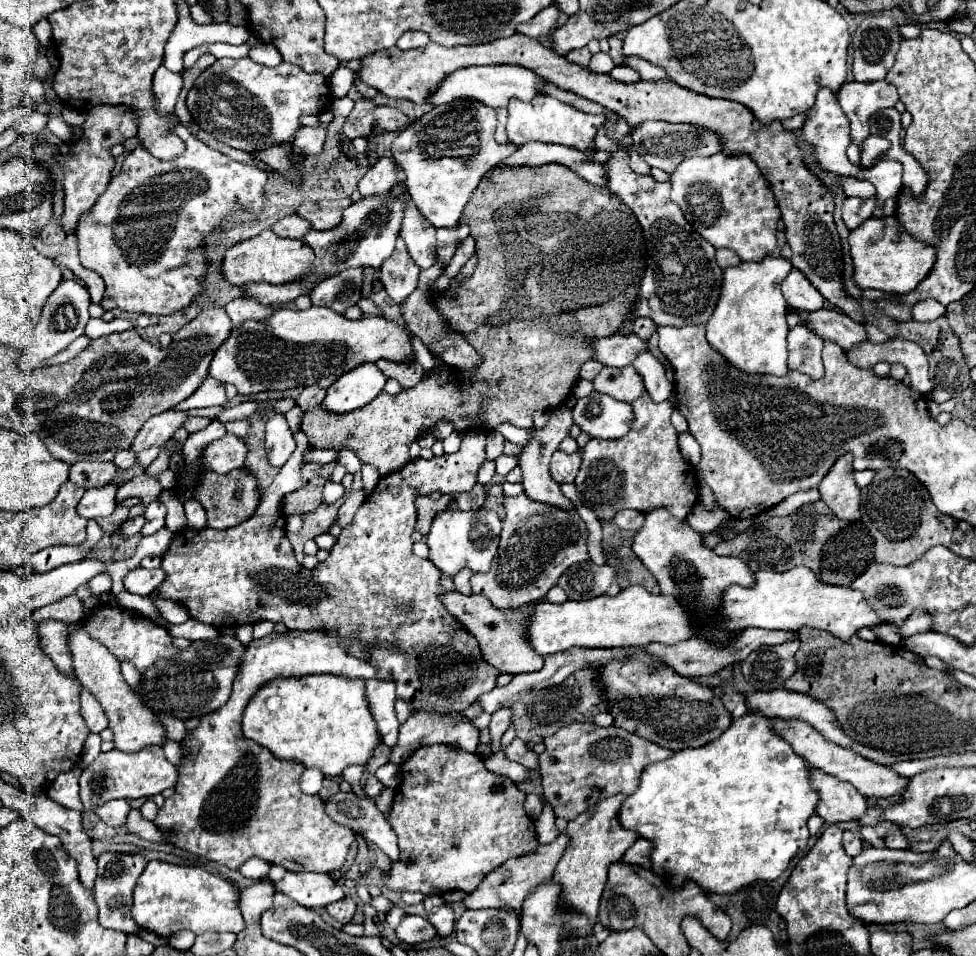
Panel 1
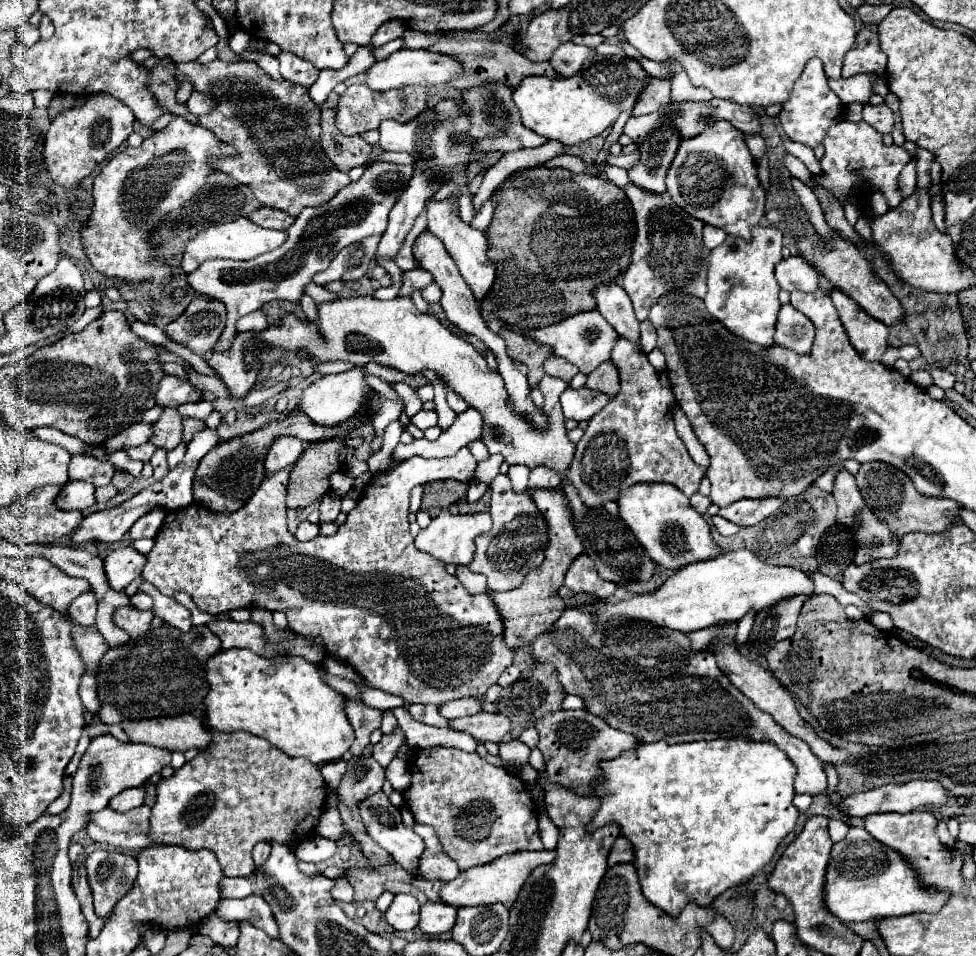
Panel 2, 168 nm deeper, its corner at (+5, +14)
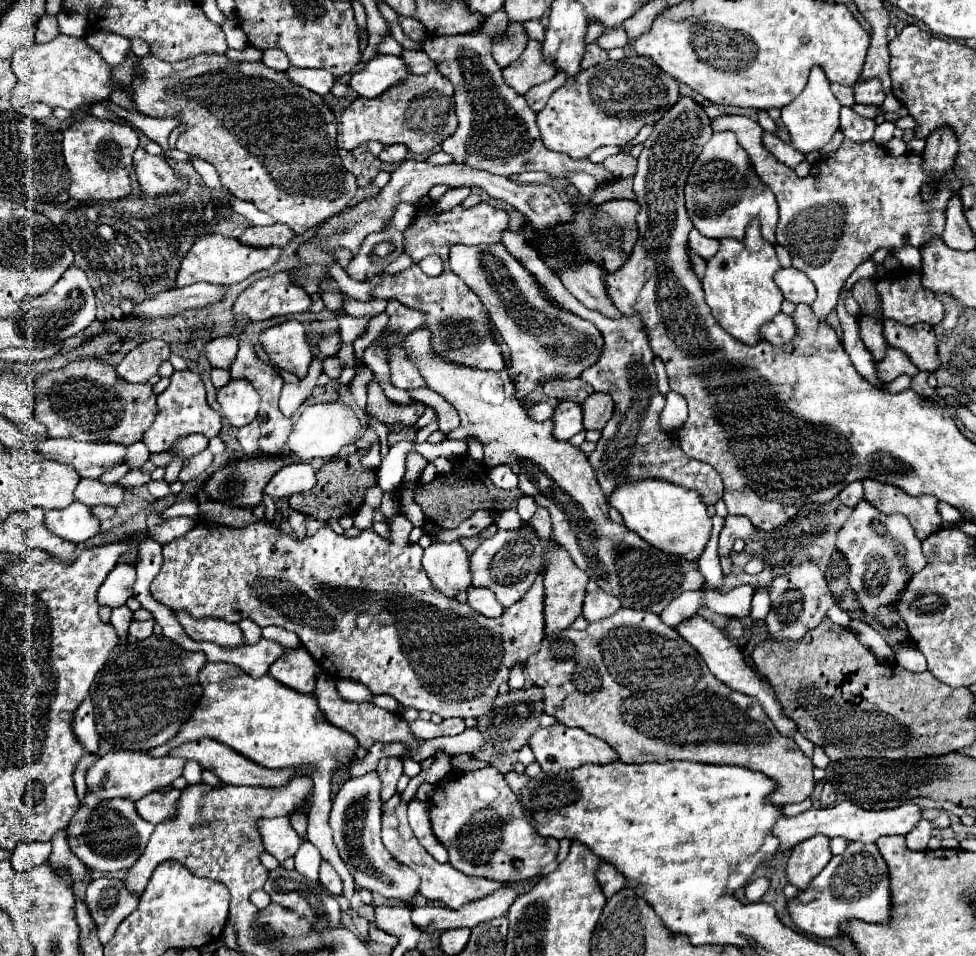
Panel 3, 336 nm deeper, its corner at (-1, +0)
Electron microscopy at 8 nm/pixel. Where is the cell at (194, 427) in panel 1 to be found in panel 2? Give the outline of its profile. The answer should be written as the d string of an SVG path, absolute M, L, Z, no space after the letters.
M183 416L183 440L189 442L191 436L193 436L197 430L203 428L203 424L205 424L205 422L201 422L201 420L195 420L195 418L189 418L189 416Z

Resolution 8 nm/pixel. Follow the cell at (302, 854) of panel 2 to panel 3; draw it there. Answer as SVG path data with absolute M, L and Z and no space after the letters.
M207 662L201 668L199 682L203 688L203 698L197 704L197 710L193 710L193 718L189 718L189 722L181 726L181 734L175 734L163 746L147 750L147 754L165 756L175 746L187 740L213 738L233 748L241 756L257 762L263 768L281 770L281 768L315 766L311 776L317 784L317 792L313 796L313 808L307 814L309 816L307 838L319 848L323 860L327 860L339 872L345 884L343 896L351 900L355 892L355 882L349 870L345 868L345 862L341 862L341 856L333 844L333 834L327 820L331 812L331 776L339 766L353 760L357 750L357 740L349 732L341 732L339 728L331 726L323 718L321 710L317 708L315 696L301 694L293 688L287 688L267 674L259 680L253 680L249 678L249 674L245 674L241 668L233 664Z

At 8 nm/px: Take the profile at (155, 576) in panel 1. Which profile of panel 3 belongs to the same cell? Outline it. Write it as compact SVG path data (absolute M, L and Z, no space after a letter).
M119 562L109 572L109 576L105 578L105 582L97 592L99 606L109 606L109 608L123 606L127 598L133 594L133 584L135 584L135 566Z

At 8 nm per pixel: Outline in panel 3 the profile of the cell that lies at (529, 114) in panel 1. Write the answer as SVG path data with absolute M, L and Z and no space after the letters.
M627 56L623 60L607 60L593 68L581 70L577 78L569 78L565 86L555 90L547 106L537 114L537 124L541 130L543 144L549 150L565 152L571 158L587 158L593 150L601 146L625 146L631 142L643 126L655 124L675 102L679 100L679 82L665 74L657 64L645 56Z

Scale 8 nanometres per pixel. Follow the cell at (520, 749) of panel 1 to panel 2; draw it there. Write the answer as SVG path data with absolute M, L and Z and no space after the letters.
M479 712L475 716L465 716L449 722L453 730L469 732L477 742L501 742L503 736L511 730L511 720L505 714Z

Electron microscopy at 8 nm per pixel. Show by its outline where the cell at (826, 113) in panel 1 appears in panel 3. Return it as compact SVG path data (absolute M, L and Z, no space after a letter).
M813 66L805 90L793 102L789 102L787 106L781 108L781 120L791 134L791 144L799 152L809 154L809 152L819 152L839 130L839 110L841 110L841 104L833 96L825 72L817 66Z

